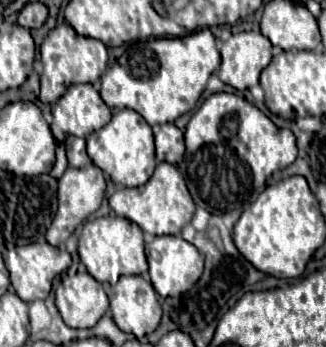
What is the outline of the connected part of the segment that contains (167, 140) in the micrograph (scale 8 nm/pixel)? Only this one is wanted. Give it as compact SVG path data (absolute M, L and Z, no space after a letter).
M175 124L155 126L155 148L157 148L157 158L161 162L177 164L185 152L183 132Z

